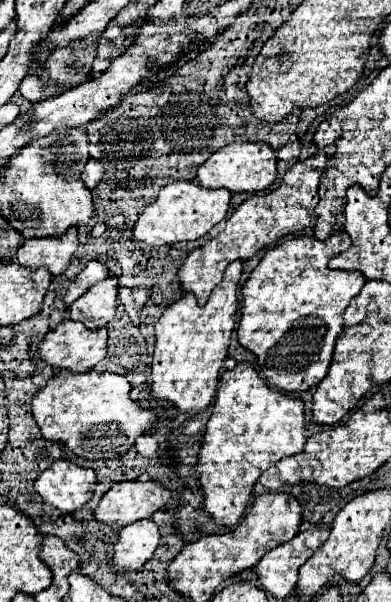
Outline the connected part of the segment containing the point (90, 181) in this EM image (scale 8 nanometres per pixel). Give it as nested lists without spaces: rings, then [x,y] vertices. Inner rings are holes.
[[[90,158],[86,168],[84,168],[84,172],[82,172],[84,184],[88,188],[94,188],[102,180],[102,176],[104,176],[104,164],[100,160],[96,160],[96,158]]]

